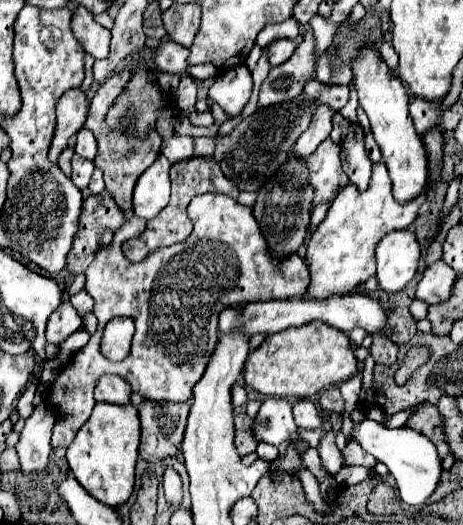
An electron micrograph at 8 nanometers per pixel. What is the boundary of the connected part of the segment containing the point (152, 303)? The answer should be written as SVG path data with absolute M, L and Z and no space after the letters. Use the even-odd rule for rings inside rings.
M204 193L192 199L188 205L188 217L194 223L194 231L188 237L188 241L160 247L152 251L146 259L140 263L130 263L122 253L122 243L126 237L136 237L142 231L138 231L138 217L134 215L130 221L124 221L124 225L114 233L114 241L108 249L100 249L86 269L86 291L94 299L94 315L98 317L98 331L92 335L90 343L74 353L70 363L66 363L64 371L58 373L58 379L50 387L48 403L58 413L58 421L54 425L52 435L52 447L68 447L82 427L82 423L88 421L92 407L94 407L94 381L100 375L114 373L124 377L132 391L152 399L152 401L188 401L190 387L196 385L196 381L202 377L206 363L216 347L218 341L218 315L222 309L250 303L250 301L268 301L268 299L292 299L292 297L304 297L310 281L310 273L306 263L298 255L290 255L284 261L276 261L270 257L268 247L264 243L264 237L260 233L260 227L256 219L252 217L252 209L246 205L240 205L236 199L220 193ZM112 317L132 317L136 323L136 333L132 341L130 355L124 361L110 361L100 353L100 339L106 323Z

